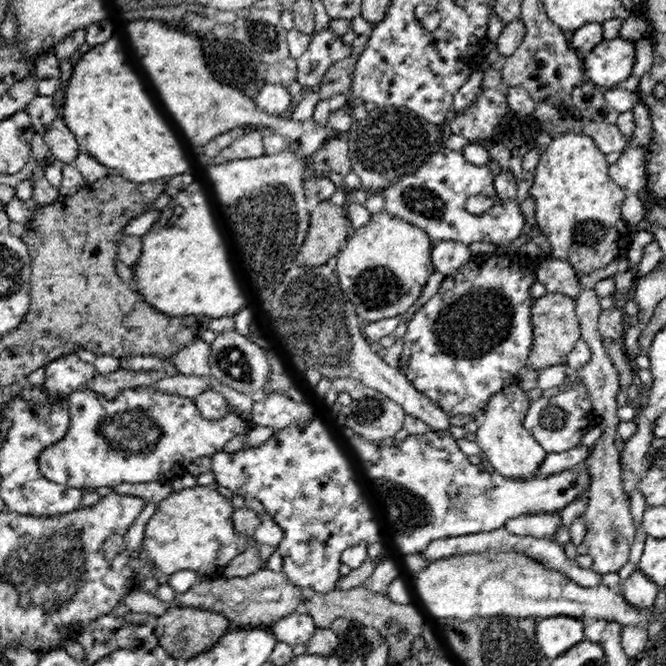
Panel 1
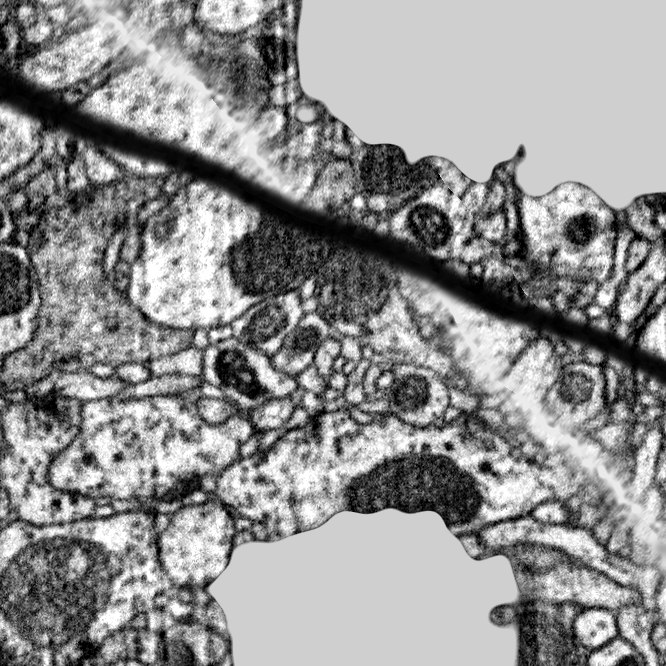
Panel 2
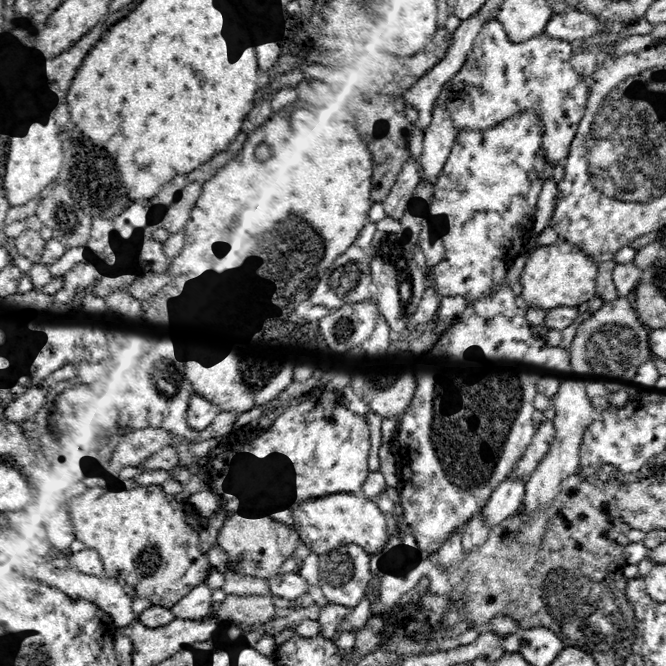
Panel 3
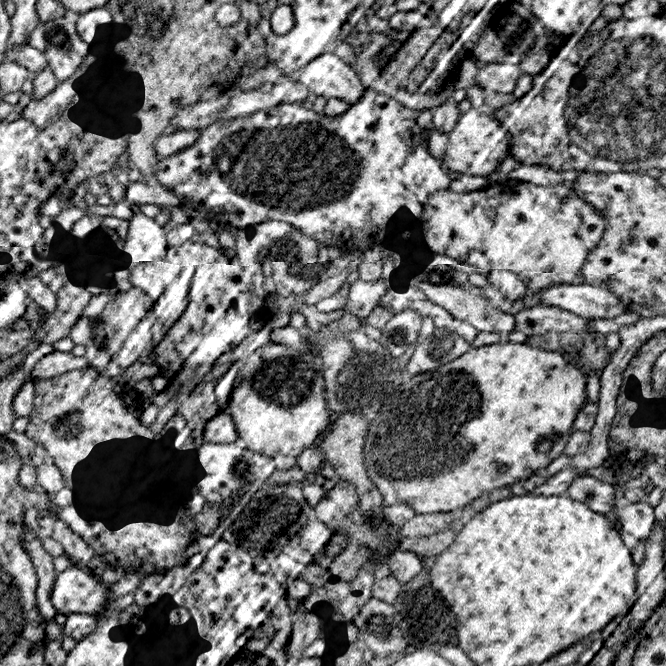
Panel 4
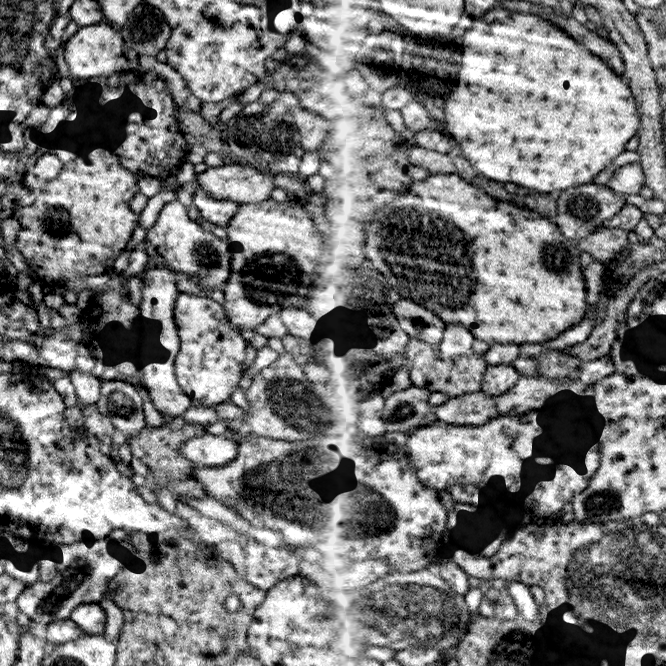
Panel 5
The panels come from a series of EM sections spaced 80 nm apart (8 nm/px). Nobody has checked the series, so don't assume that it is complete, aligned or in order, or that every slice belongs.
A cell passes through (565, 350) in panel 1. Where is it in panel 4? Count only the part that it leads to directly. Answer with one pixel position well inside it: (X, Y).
(124, 330)

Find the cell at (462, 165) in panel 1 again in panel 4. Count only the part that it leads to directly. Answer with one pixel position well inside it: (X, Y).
(221, 468)

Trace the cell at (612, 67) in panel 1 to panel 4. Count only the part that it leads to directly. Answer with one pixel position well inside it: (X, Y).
(74, 589)

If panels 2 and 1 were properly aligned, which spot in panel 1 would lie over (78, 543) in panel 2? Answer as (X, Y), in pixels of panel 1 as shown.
(66, 533)

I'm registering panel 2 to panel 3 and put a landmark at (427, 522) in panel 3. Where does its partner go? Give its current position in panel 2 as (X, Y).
(517, 478)

